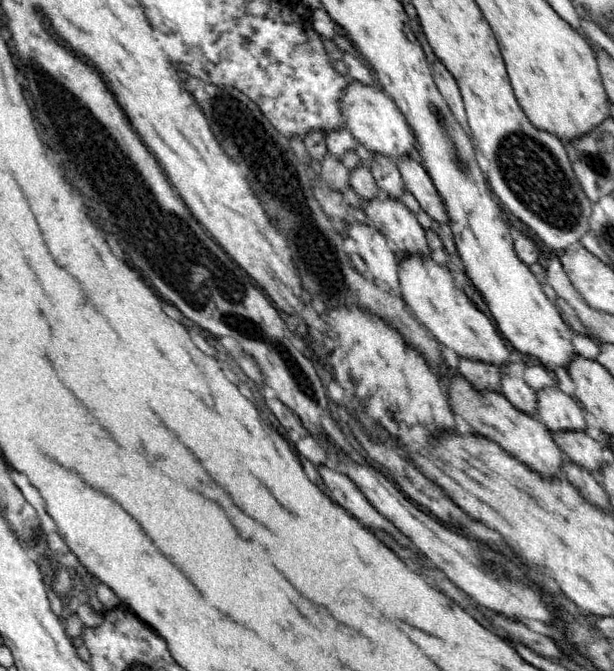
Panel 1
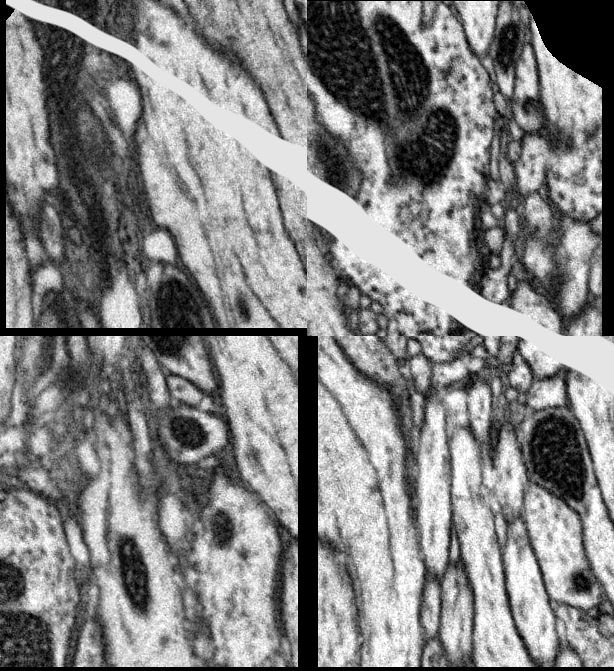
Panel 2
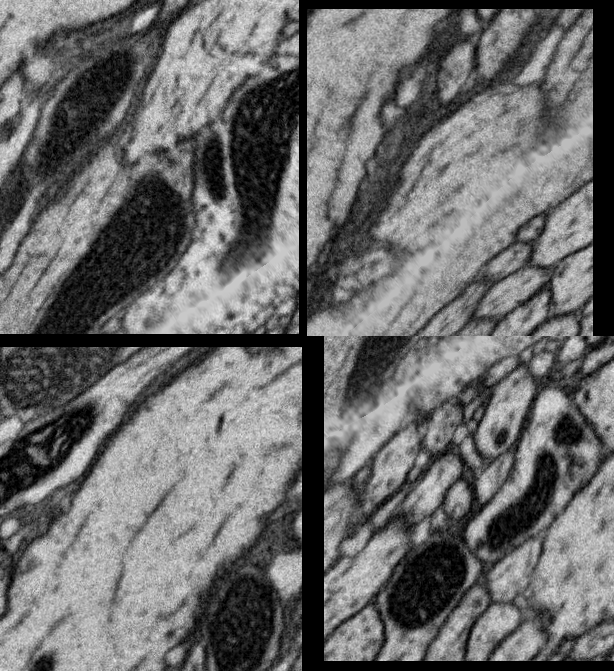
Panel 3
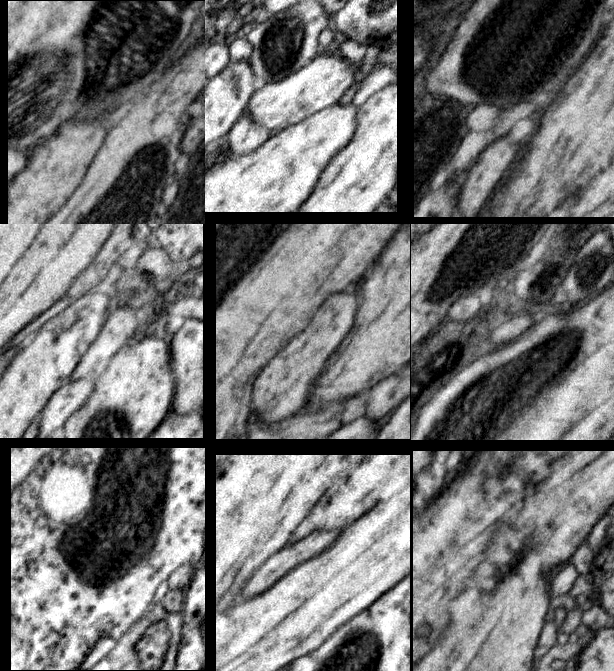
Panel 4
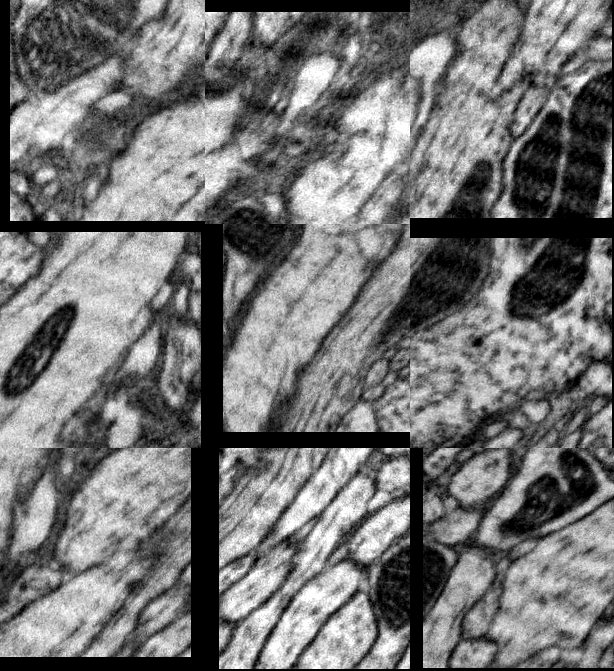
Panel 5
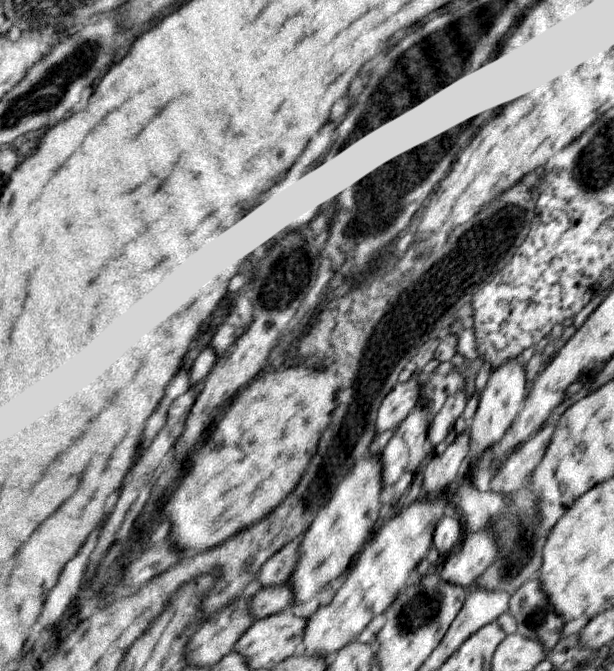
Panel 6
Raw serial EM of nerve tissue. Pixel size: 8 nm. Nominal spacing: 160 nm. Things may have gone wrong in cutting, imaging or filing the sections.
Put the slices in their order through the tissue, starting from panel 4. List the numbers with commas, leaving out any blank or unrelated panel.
4, 2, 5, 3, 6, 1

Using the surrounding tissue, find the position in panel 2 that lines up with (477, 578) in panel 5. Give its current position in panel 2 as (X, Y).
(600, 396)

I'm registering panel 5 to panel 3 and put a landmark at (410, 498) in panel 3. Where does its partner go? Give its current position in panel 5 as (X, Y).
(388, 506)

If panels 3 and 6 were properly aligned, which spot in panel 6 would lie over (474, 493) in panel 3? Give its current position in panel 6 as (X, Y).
(456, 524)

